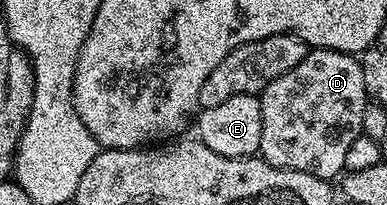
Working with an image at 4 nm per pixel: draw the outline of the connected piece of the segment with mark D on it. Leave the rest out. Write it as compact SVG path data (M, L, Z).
M309 48L308 54L286 75L278 75L259 93L262 107L262 143L259 156L279 169L302 171L331 182L345 172L346 151L362 136L362 111L370 103L363 64L353 54Z

